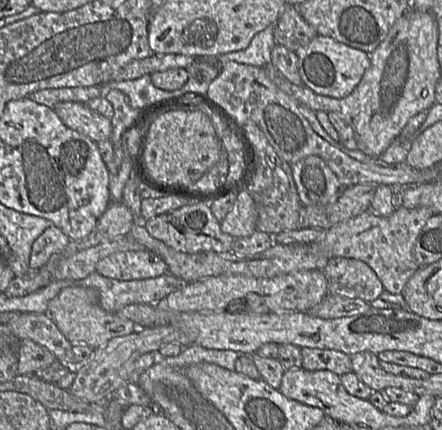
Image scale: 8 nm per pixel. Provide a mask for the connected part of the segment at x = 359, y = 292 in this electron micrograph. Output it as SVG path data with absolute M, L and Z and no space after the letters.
M345 257L329 259L323 269L327 279L329 294L350 299L362 299L368 303L379 298L384 288L373 269L365 262Z

